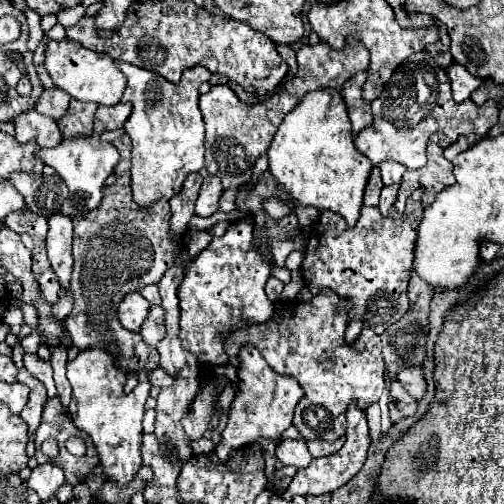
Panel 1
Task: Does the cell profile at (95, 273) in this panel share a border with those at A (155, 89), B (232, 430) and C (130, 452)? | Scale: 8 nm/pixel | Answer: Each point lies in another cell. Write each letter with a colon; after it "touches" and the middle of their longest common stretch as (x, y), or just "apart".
A: touches (130, 179)
B: apart
C: touches (108, 355)

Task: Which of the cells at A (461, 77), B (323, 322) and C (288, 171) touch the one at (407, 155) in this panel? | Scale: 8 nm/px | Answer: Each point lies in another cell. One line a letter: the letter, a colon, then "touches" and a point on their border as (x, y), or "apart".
A: touches (451, 91)
B: apart
C: touches (362, 152)

